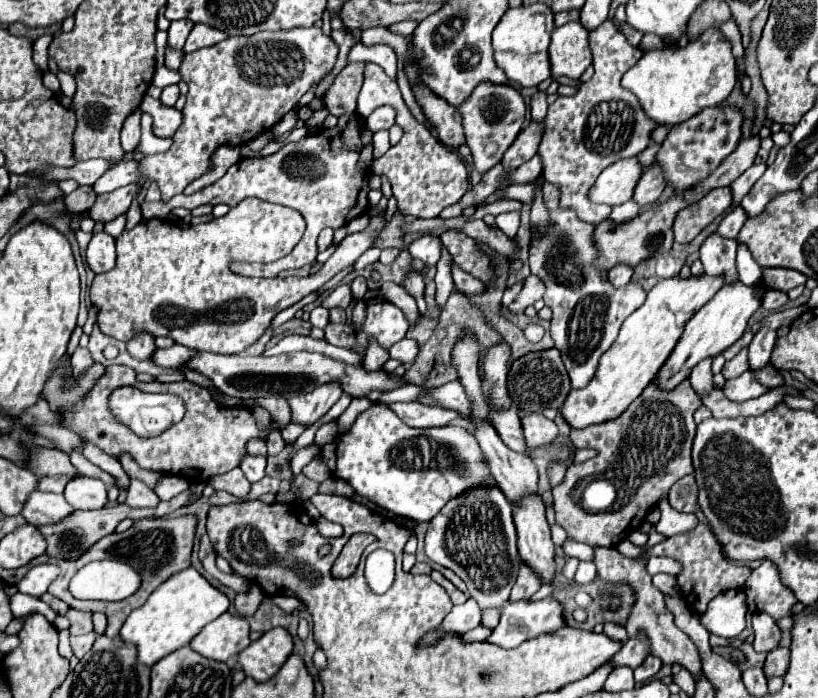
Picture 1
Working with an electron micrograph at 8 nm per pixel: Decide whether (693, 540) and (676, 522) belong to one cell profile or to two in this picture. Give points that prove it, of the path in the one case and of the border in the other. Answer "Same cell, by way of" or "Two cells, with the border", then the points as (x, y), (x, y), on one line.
Two cells, with the border (665, 538), (671, 537), (672, 535), (679, 535), (683, 532), (691, 531), (694, 527), (696, 527), (696, 525), (699, 522)

